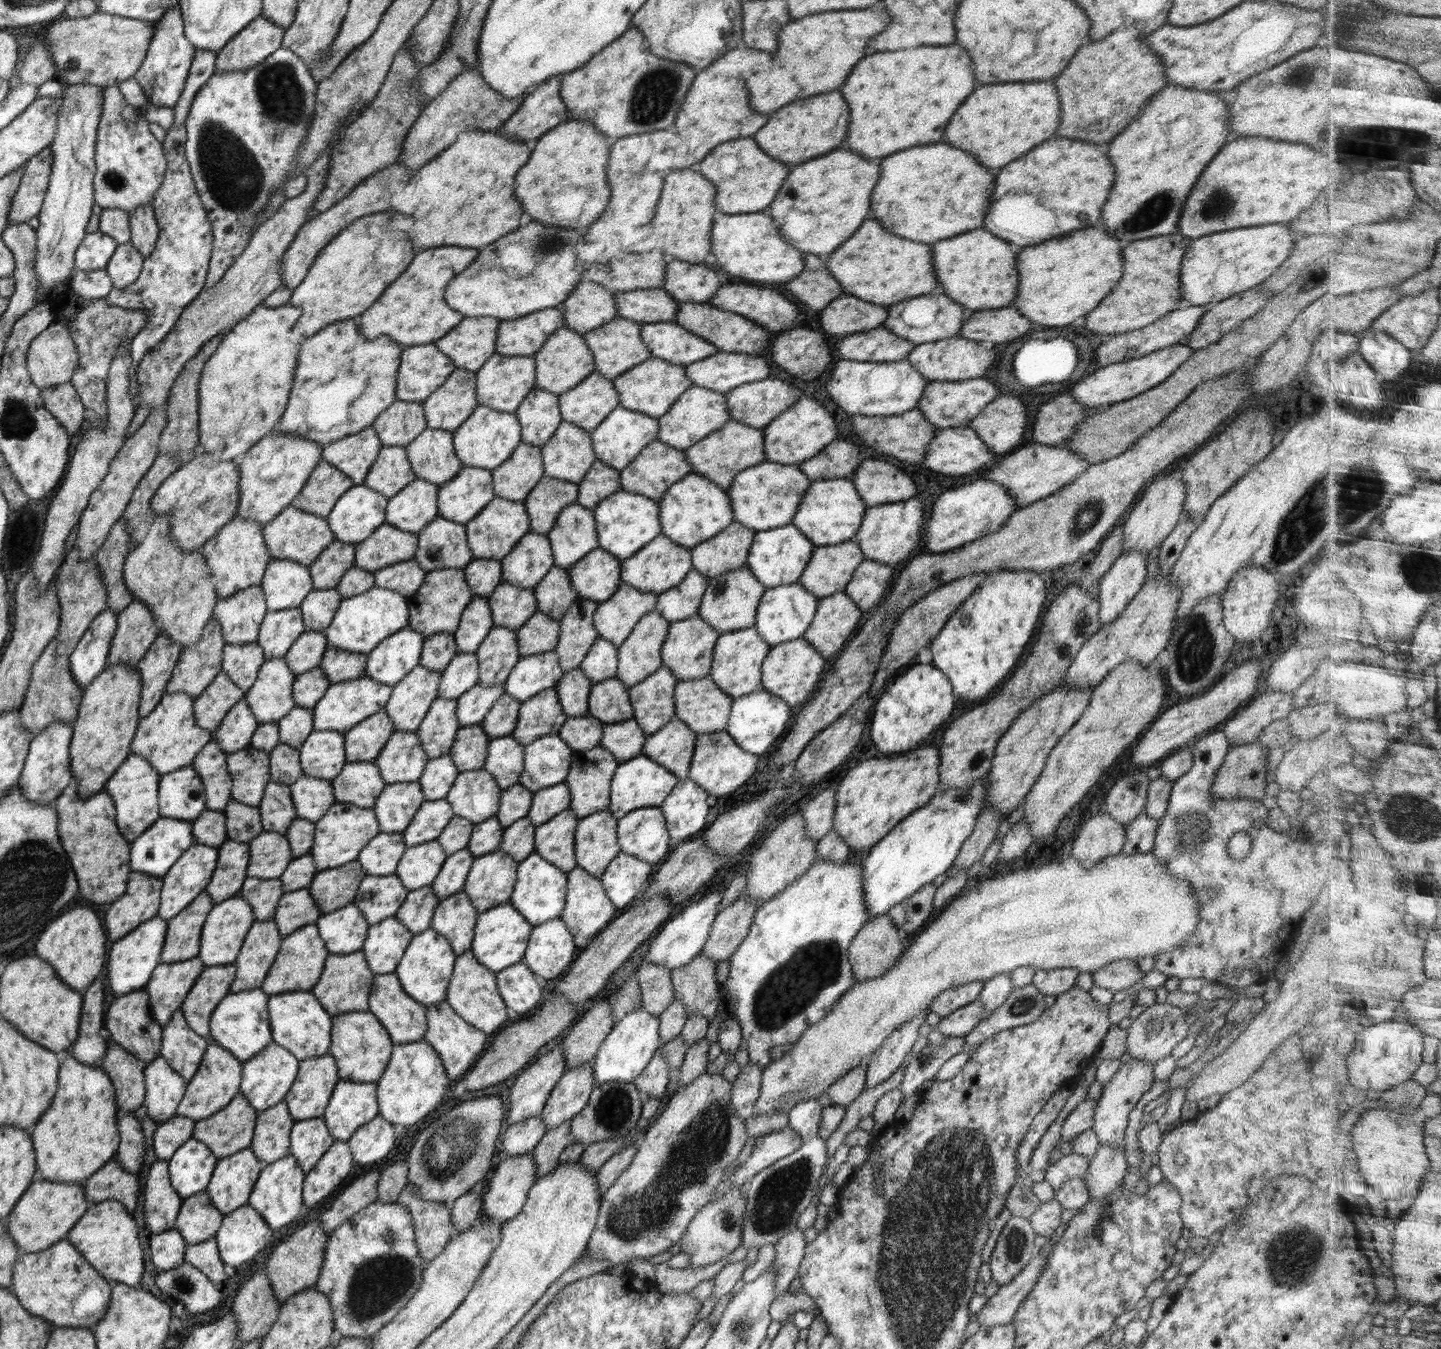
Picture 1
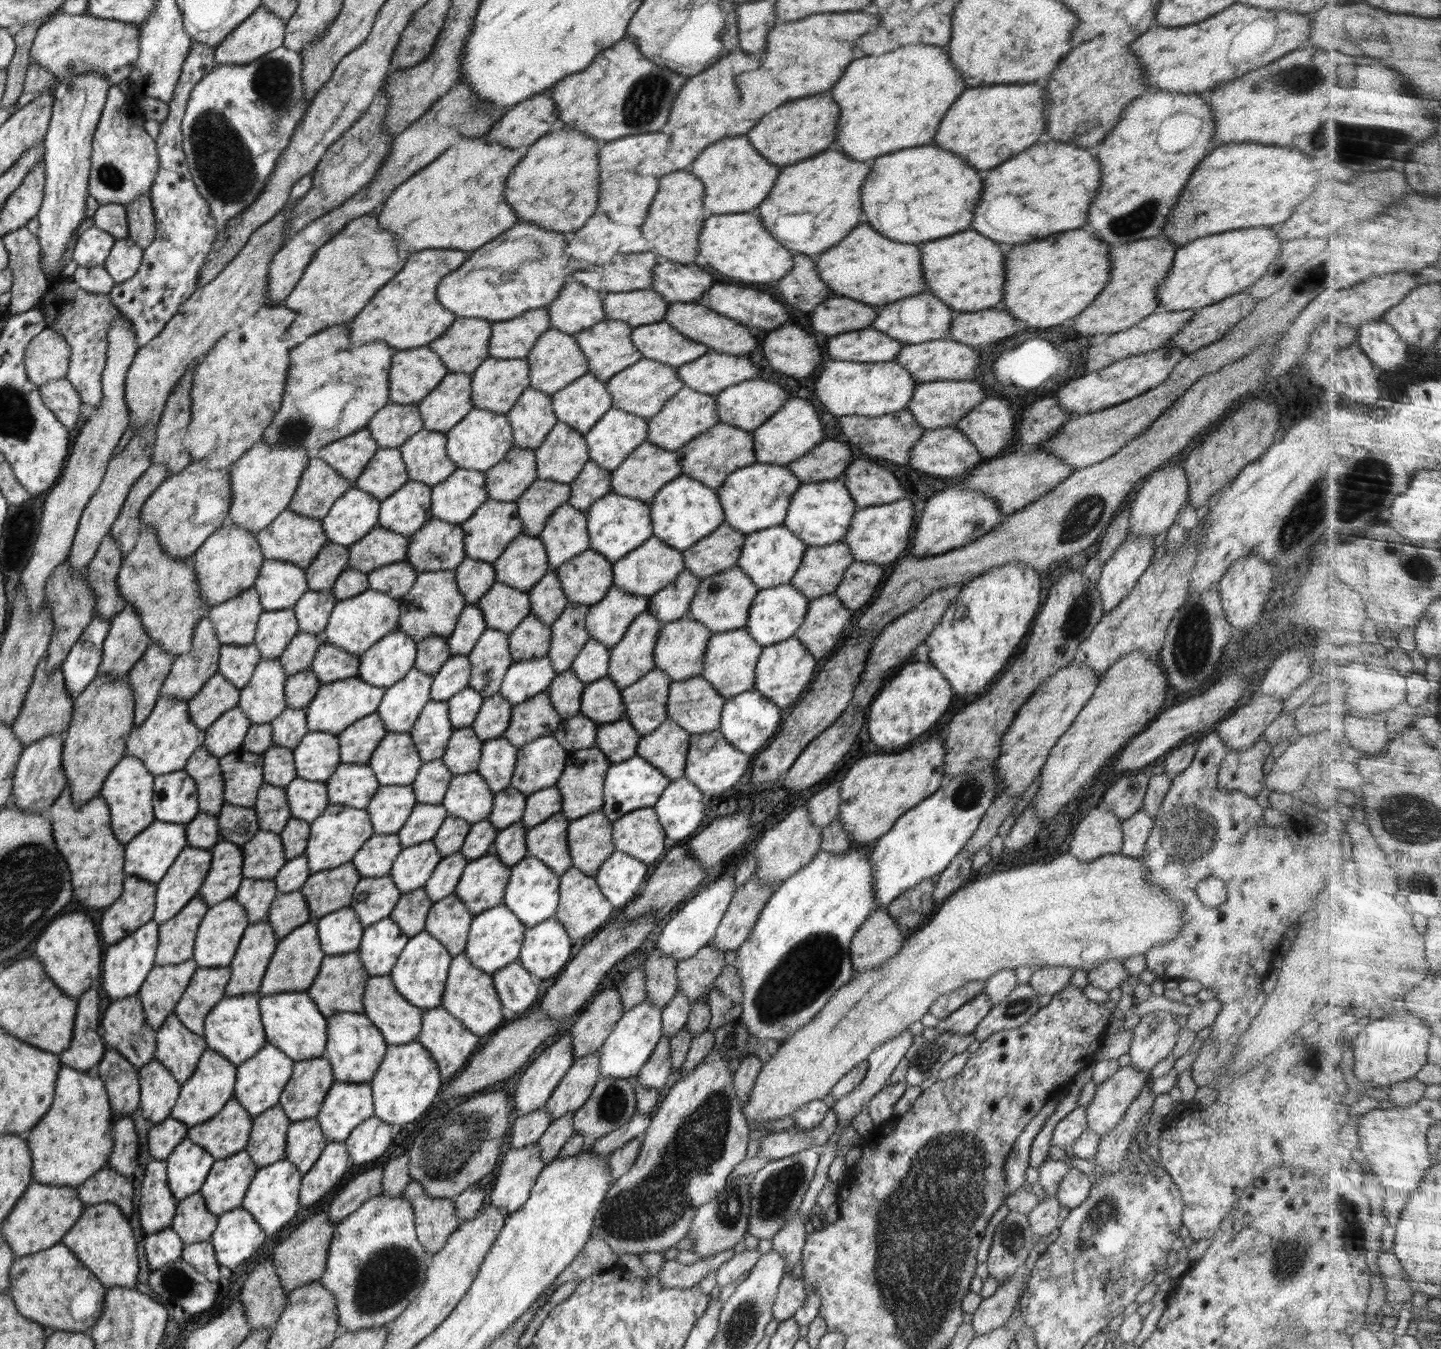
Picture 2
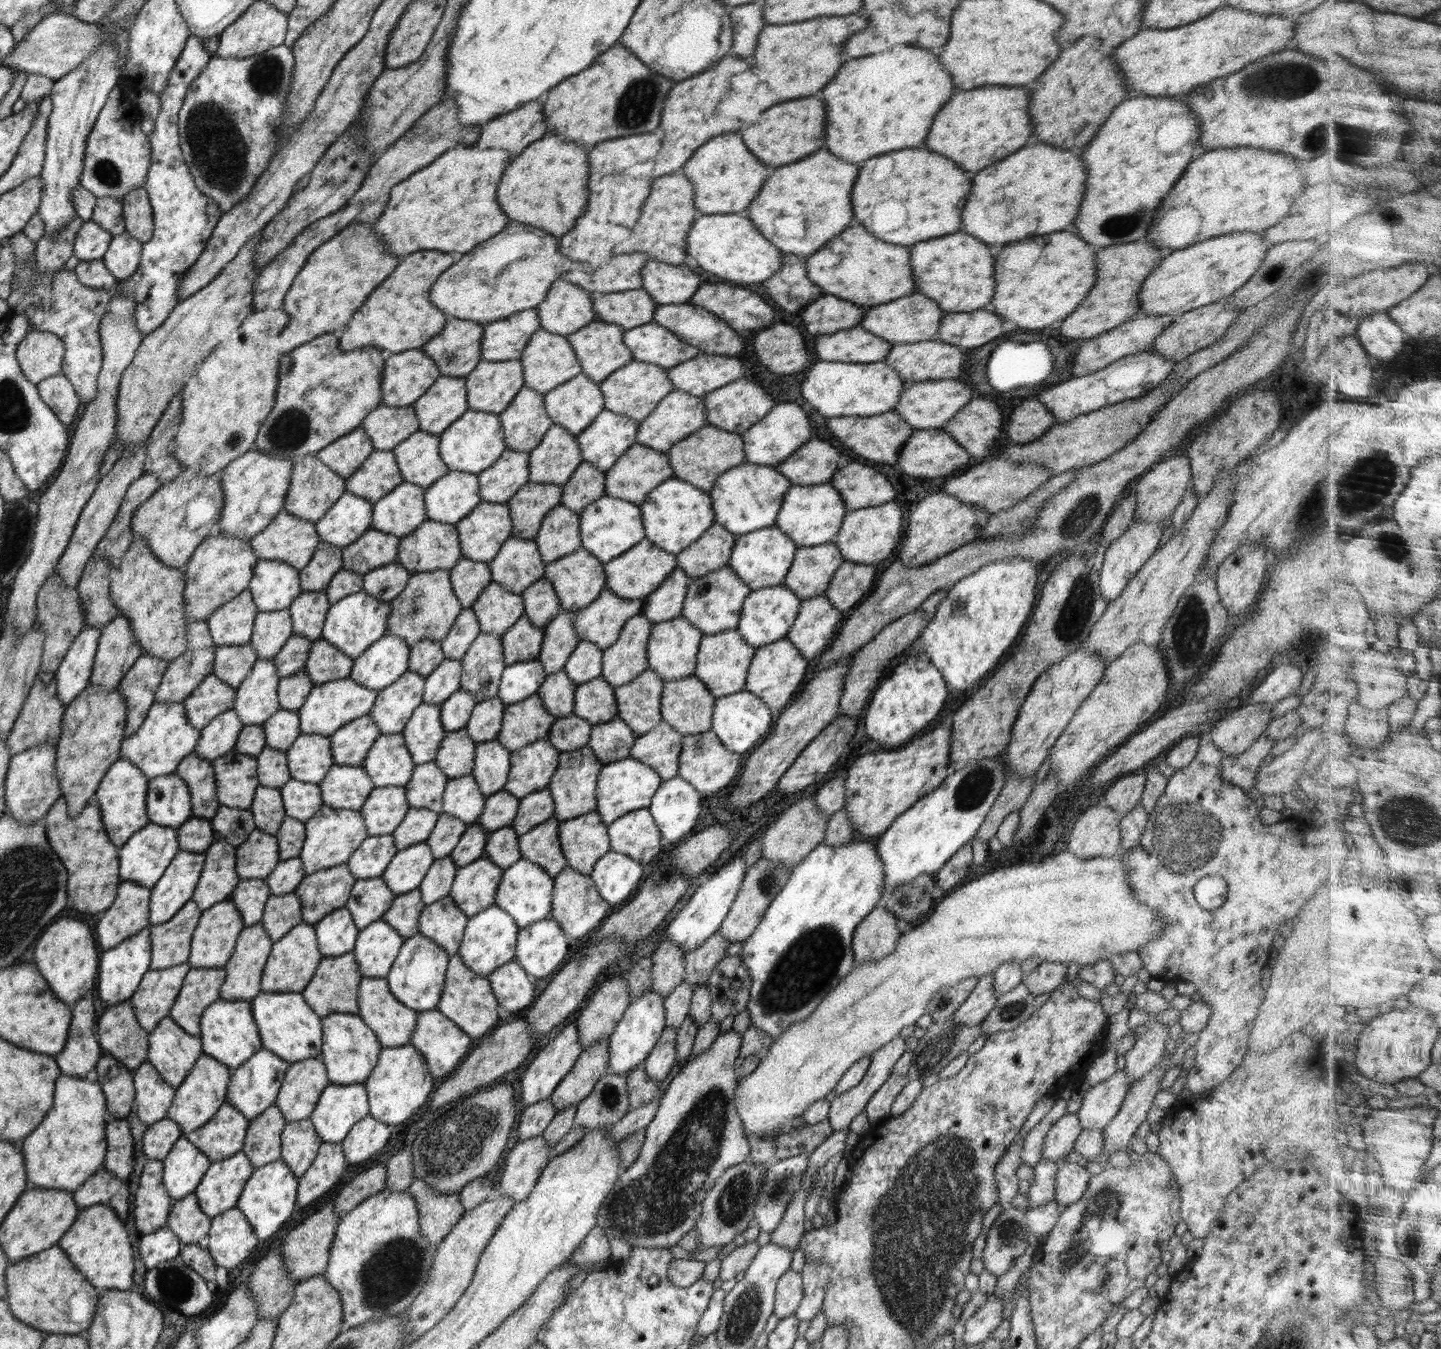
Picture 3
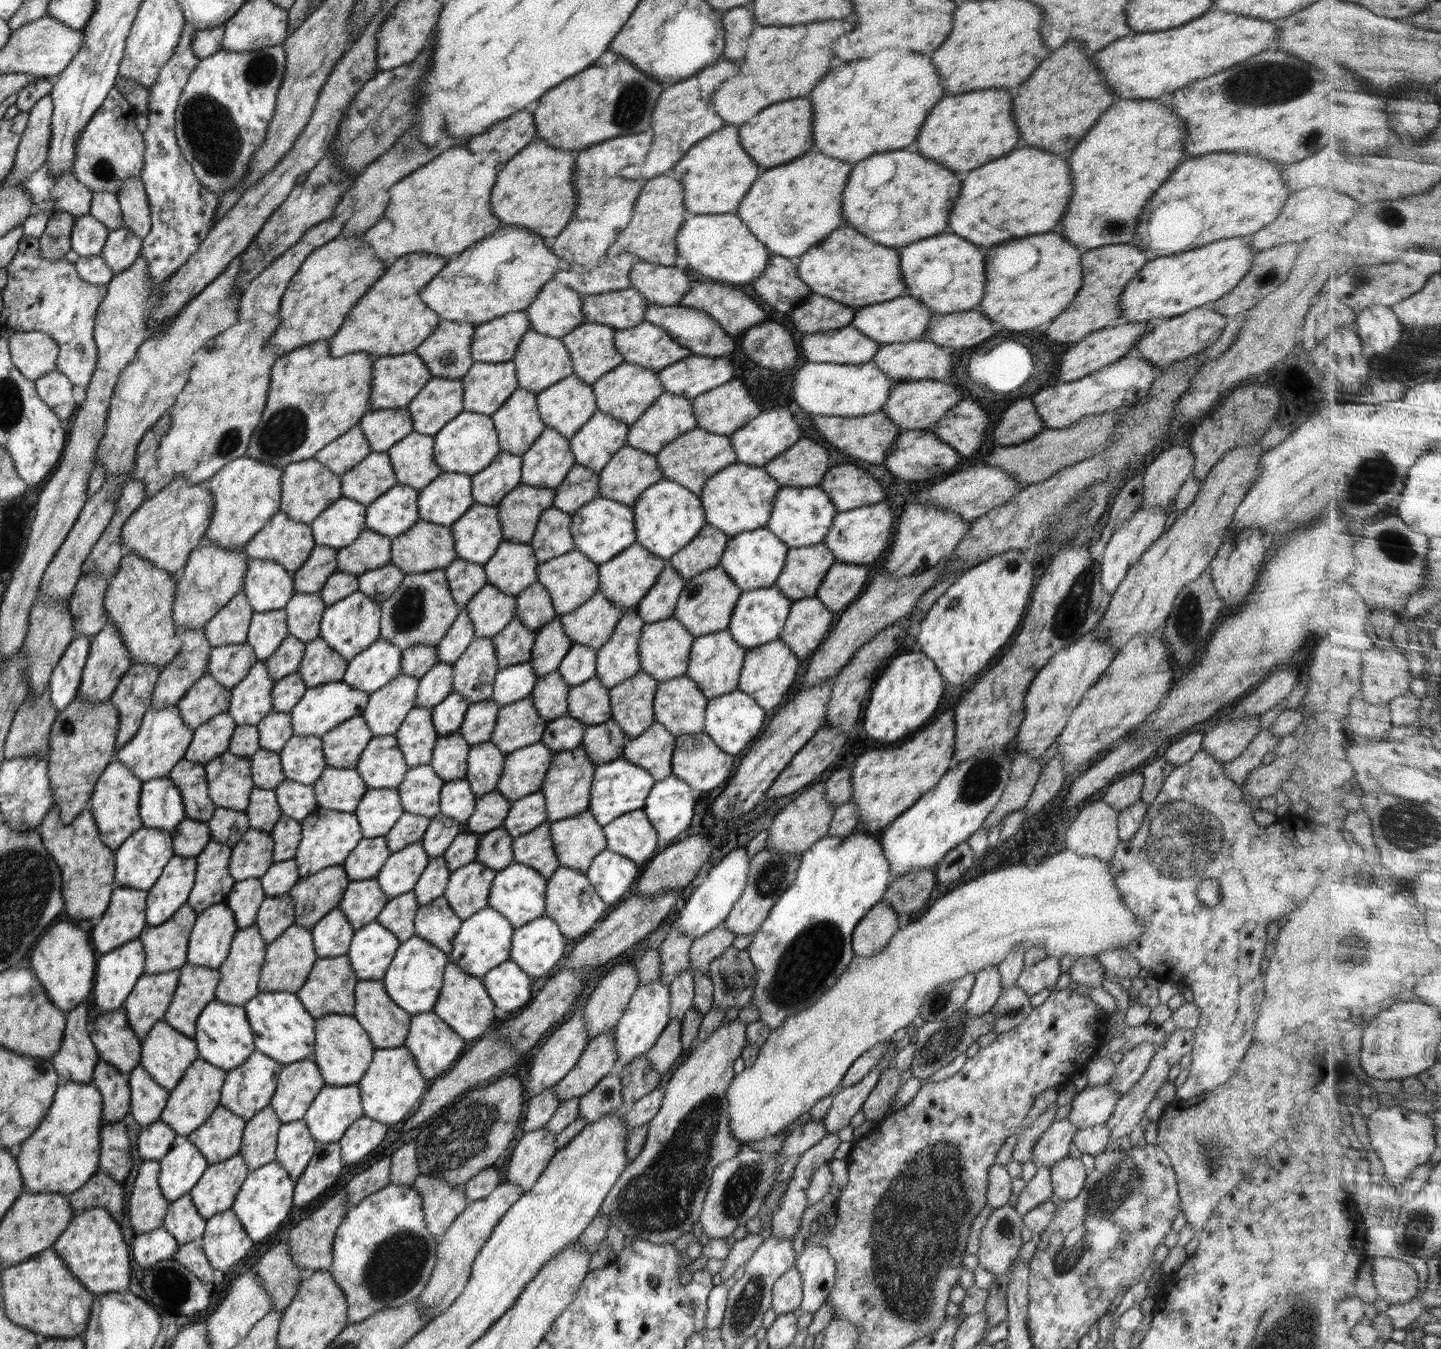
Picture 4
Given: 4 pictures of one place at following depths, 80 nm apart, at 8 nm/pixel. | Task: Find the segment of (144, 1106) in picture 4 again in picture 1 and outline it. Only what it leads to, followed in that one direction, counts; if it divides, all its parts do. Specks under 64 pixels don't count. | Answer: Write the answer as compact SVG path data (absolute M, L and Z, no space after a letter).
M160 1055L147 1063L143 1071L146 1087L143 1105L152 1120L163 1123L175 1115L178 1104L186 1094L187 1082Z

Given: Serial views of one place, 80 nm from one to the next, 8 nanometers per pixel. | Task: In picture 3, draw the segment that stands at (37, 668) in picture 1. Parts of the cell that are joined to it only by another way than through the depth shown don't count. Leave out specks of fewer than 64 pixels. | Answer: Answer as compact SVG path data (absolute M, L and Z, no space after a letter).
M39 678L35 679L24 706L6 738L10 755L18 755L38 744L56 744L59 741L66 704L56 694L56 681L54 678L48 684L44 684Z

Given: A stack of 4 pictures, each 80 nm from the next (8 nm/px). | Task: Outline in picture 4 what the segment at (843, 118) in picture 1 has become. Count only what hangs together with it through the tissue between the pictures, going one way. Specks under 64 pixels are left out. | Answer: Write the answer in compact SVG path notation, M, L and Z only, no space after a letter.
M796 98L796 100L786 100L786 102L764 108L758 116L748 120L748 124L740 126L739 138L746 154L760 168L770 168L784 164L784 162L790 162L790 160L802 156L806 150L812 148L812 130L810 130L810 126L812 126L810 100Z

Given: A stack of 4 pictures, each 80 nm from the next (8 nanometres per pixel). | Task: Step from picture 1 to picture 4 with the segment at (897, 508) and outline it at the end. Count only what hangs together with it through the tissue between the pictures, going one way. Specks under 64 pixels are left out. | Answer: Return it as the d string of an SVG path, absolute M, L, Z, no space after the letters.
M886 500L836 514L832 527L825 534L823 544L834 553L836 561L846 564L870 566L878 563L884 551L890 548L893 540L895 515Z

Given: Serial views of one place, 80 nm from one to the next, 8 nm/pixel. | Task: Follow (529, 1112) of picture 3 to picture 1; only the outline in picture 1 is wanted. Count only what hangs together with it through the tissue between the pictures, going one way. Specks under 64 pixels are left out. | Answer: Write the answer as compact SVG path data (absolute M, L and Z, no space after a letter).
M533 1116L506 1126L500 1139L498 1151L504 1152L508 1157L531 1153L547 1129L540 1116Z

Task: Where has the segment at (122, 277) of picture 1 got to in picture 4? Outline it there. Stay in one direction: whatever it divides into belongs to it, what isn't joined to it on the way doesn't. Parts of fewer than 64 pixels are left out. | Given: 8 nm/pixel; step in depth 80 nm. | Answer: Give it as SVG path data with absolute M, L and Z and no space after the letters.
M123 224L120 228L109 231L100 255L116 275L132 266L143 250L142 245L143 239Z

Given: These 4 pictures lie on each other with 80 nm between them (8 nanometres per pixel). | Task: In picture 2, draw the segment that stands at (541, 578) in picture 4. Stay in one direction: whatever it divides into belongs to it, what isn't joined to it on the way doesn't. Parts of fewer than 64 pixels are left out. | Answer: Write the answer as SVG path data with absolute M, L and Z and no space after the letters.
M591 549L554 569L569 603L596 604L614 585L612 563Z

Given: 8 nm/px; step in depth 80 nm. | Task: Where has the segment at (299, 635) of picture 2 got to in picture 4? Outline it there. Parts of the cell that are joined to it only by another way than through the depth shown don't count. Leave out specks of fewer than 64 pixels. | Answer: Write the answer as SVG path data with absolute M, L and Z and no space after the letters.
M288 635L276 649L276 652L265 660L265 668L271 679L276 682L293 672L297 672L304 656L305 643Z

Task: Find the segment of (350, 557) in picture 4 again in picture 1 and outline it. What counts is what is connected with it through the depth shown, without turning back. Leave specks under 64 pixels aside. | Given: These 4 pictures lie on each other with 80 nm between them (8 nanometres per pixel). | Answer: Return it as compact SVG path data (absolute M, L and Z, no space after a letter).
M385 523L368 536L364 542L356 543L355 566L373 572L379 568L390 566L401 561L411 560L418 552L418 536L414 533L404 532Z

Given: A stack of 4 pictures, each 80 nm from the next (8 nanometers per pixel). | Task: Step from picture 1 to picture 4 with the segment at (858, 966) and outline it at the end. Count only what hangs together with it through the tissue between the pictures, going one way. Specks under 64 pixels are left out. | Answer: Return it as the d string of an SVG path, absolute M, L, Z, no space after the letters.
M884 901L876 903L855 926L851 945L856 956L876 956L899 929L898 914Z

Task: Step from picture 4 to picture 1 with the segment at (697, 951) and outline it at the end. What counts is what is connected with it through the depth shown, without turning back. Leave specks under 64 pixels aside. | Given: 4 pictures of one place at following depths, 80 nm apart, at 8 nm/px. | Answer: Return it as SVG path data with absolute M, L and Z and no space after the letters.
M697 955L695 959L671 972L674 1000L682 1002L688 1016L702 1015L708 1024L716 1018L720 999L720 984L716 981L716 961Z

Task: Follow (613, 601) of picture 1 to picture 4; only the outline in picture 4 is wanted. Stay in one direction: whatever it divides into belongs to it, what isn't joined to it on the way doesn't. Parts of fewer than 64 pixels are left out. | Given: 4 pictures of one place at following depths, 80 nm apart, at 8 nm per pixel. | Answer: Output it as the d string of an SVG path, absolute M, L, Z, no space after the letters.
M598 590L574 612L560 615L564 632L573 644L598 650L608 642L618 620L634 609L618 609Z

